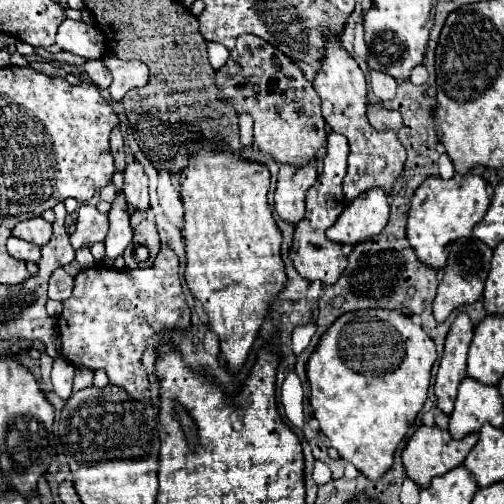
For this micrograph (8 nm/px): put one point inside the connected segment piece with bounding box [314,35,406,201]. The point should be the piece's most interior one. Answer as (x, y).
(376, 159)

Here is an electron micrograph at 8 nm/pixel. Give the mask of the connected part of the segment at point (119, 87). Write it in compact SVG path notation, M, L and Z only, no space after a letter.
M106 55L104 63L114 75L108 91L116 101L120 101L130 89L144 87L148 83L148 67L142 61L122 61L116 55Z

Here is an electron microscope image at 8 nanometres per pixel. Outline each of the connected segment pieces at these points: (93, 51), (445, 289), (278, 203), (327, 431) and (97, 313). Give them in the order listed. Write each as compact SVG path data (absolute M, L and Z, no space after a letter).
M64 19L64 23L58 27L56 45L62 51L76 53L84 59L100 59L106 53L104 33L100 31L100 27L96 27L94 21L82 23Z
M462 239L462 241L456 241L450 245L444 279L442 279L436 299L434 299L434 319L438 323L446 321L454 309L474 303L482 297L486 275L490 271L490 259L492 259L492 249L488 249L488 245L480 243L478 239Z
M316 161L304 167L280 165L278 185L274 193L274 209L284 221L296 225L304 217L304 197L312 183L316 183L316 179Z
M364 309L340 315L322 335L316 351L308 359L310 405L314 417L320 421L320 431L330 439L330 445L338 449L340 457L350 461L368 479L376 481L392 467L396 447L426 403L434 361L436 347L424 329L412 323L408 315L390 309Z
M162 247L154 267L148 269L114 269L114 267L90 267L82 269L76 275L76 285L72 295L64 301L64 311L58 317L58 329L62 339L62 357L74 367L104 369L110 377L110 383L124 387L134 399L142 401L148 393L148 377L140 363L146 341L160 333L162 329L190 329L190 309L186 305L180 277L178 277L178 257L170 247Z

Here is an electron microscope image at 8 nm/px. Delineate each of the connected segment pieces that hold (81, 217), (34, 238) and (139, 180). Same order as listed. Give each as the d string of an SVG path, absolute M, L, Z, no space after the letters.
M80 205L76 229L70 235L72 247L90 247L96 241L104 241L108 233L108 217L96 209L96 205Z
M34 217L34 219L18 223L14 227L14 237L34 243L38 247L44 247L48 243L48 239L52 237L52 225L48 221L44 221L42 217Z
M130 161L124 169L124 195L138 211L148 209L148 175L138 161Z

